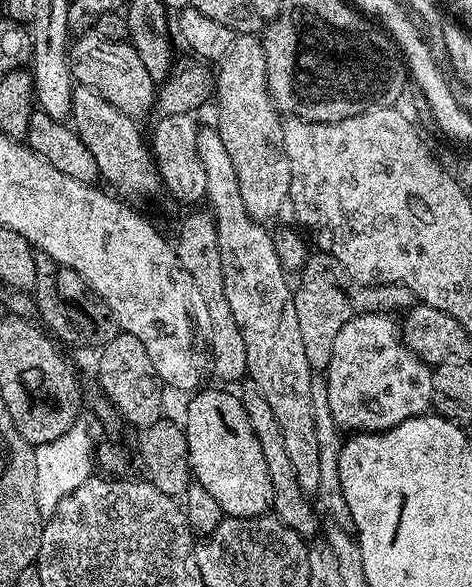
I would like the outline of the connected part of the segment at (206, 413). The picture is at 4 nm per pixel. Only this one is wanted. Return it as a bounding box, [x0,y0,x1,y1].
[187,387,275,517]

